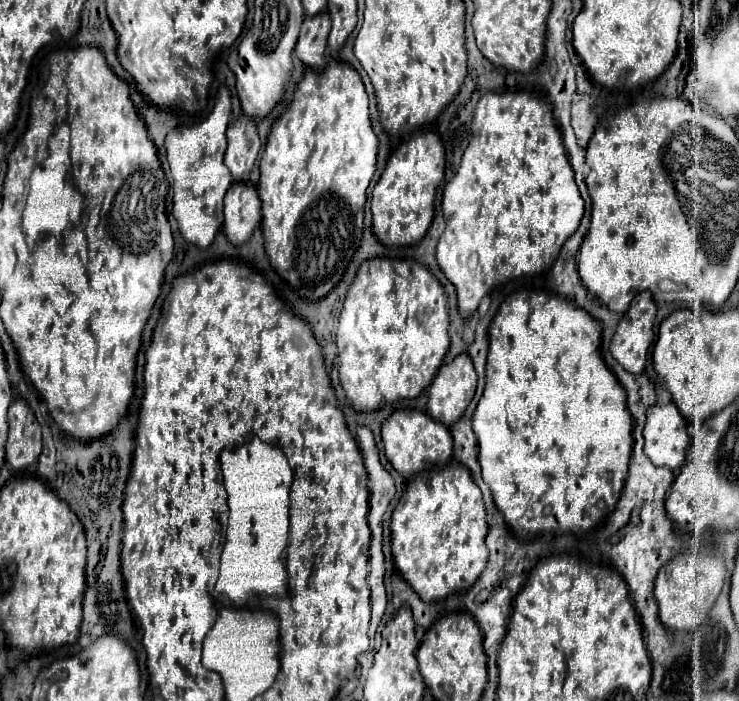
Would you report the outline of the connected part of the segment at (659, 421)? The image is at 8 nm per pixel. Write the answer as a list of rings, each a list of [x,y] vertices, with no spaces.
[[[656,403],[646,411],[644,453],[656,467],[678,471],[686,461],[688,451],[688,421],[670,403]]]

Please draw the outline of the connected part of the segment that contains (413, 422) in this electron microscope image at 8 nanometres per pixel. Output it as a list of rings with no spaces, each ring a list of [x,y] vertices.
[[[398,409],[382,423],[382,441],[386,457],[396,471],[404,477],[414,477],[426,465],[446,465],[452,457],[452,435],[444,423],[434,421],[422,411],[416,409]]]

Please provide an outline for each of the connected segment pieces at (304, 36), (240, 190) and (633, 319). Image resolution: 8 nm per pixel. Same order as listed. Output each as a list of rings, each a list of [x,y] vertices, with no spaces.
[[[326,11],[314,17],[304,17],[300,37],[296,41],[296,55],[314,69],[324,69],[326,65],[326,39],[330,31],[330,17]]]
[[[234,181],[224,199],[224,231],[232,245],[242,245],[260,225],[260,197],[250,181]]]
[[[642,291],[632,299],[630,309],[618,323],[610,353],[630,373],[642,373],[646,369],[648,347],[654,339],[654,319],[656,303],[652,293]]]

